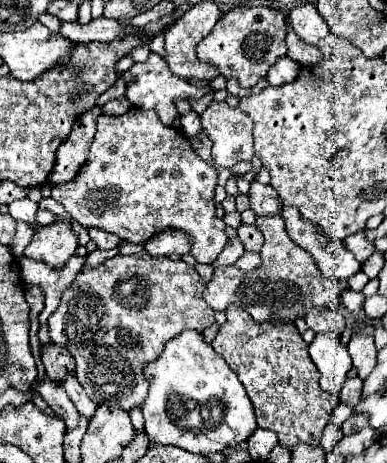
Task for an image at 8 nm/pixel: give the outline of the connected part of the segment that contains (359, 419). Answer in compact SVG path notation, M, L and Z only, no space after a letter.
M354 412L344 424L342 424L342 428L344 428L344 434L352 434L352 432L356 432L356 430L362 430L362 428L366 428L368 426L368 414L364 414L364 412Z

